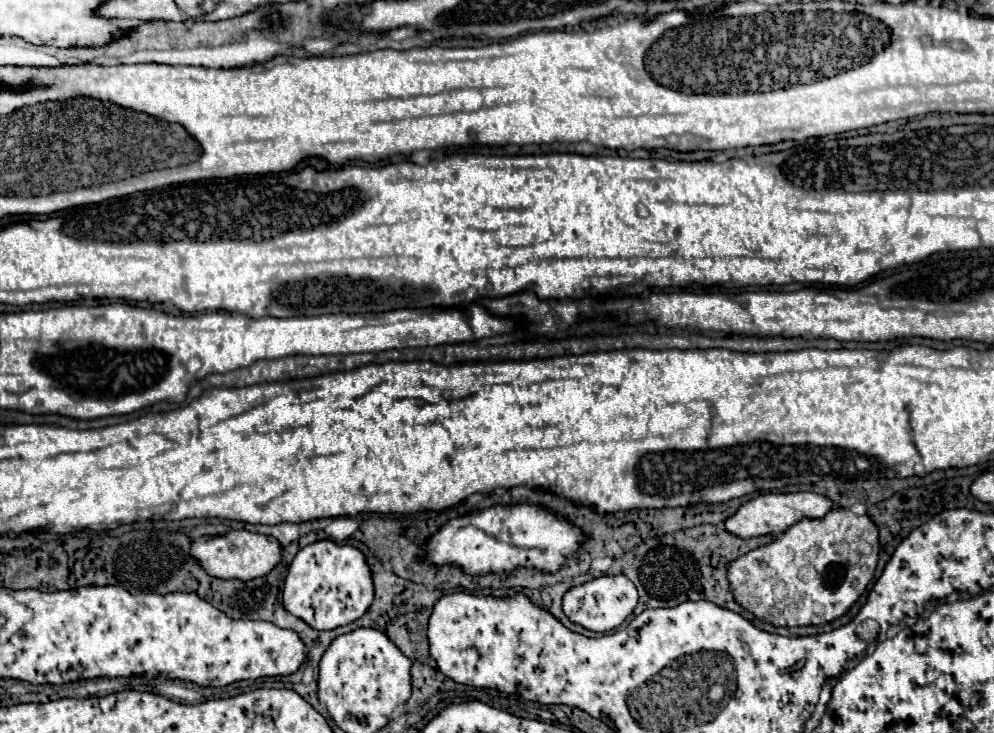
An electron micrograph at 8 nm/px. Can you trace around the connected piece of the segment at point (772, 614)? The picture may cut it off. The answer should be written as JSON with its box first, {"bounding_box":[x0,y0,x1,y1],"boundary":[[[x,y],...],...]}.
{"bounding_box":[728,509,878,627],"boundary":[[[834,509],[822,519],[802,519],[770,545],[730,563],[728,579],[736,601],[778,627],[824,625],[842,617],[866,591],[878,563],[878,529],[868,515]]]}

